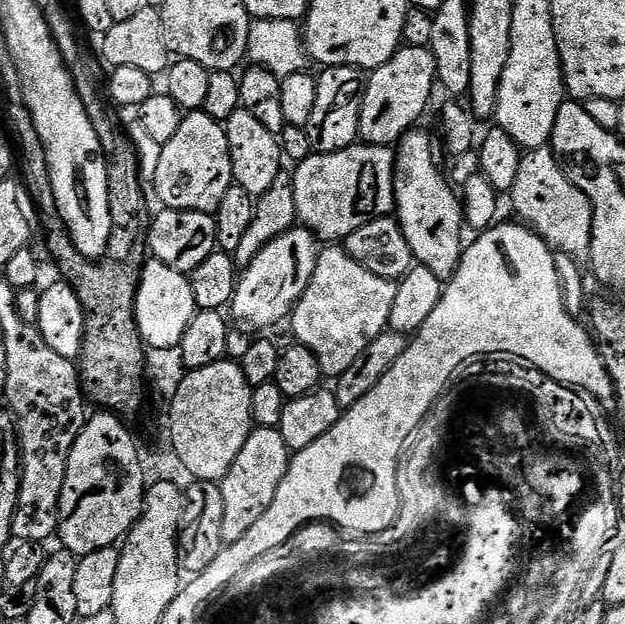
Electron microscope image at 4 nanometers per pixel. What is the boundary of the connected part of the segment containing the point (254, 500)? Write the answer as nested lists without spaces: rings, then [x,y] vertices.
[[[252,427],[245,446],[241,446],[241,454],[233,462],[226,476],[221,481],[225,498],[225,526],[223,527],[224,545],[237,542],[249,534],[249,529],[257,523],[257,518],[269,510],[277,490],[291,465],[292,451],[278,427]]]

